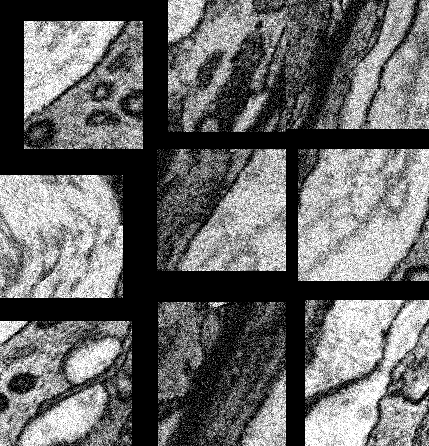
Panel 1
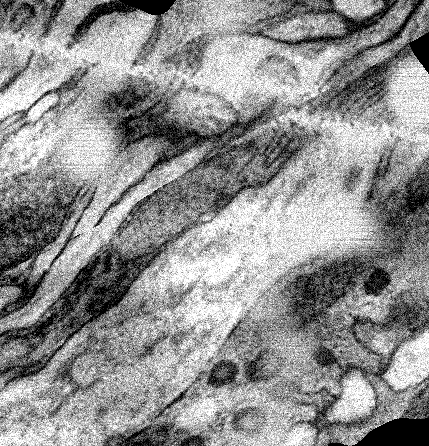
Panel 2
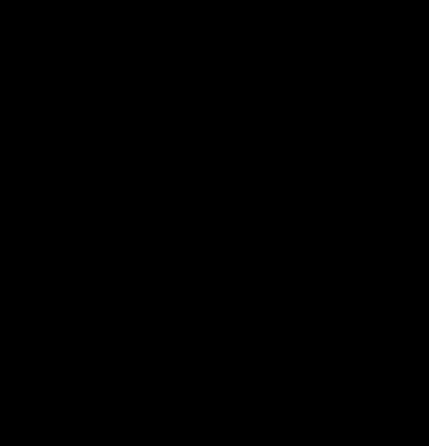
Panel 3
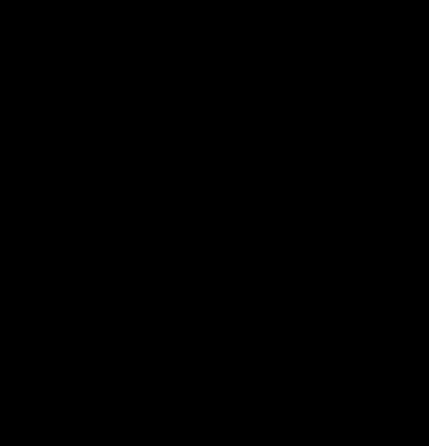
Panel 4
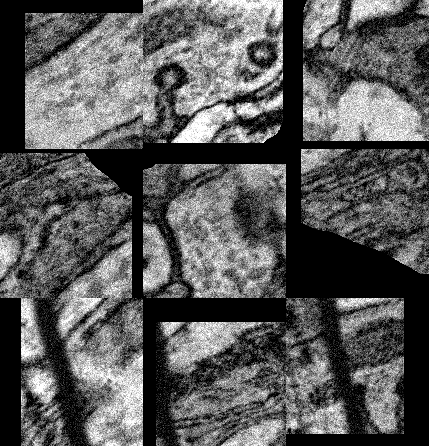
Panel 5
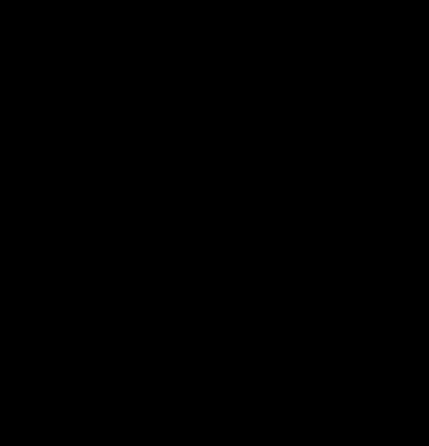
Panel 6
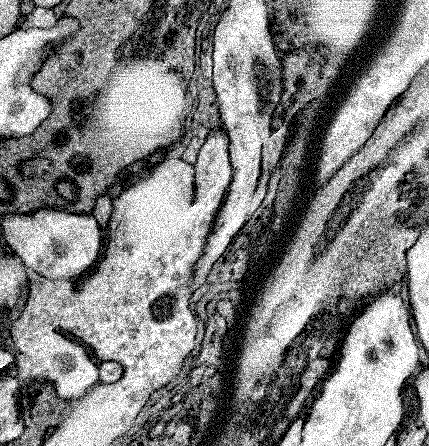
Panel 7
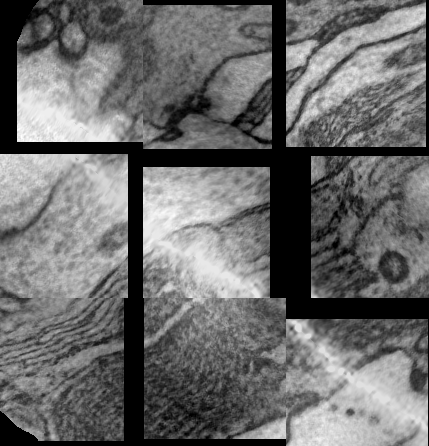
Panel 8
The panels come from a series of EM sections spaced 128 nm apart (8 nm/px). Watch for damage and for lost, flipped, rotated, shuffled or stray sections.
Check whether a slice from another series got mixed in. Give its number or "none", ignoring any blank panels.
none

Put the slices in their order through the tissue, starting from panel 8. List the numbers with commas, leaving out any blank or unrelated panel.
8, 7, 5, 2, 1

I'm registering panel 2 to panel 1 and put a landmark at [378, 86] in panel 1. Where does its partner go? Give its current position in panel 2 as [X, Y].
[82, 327]

